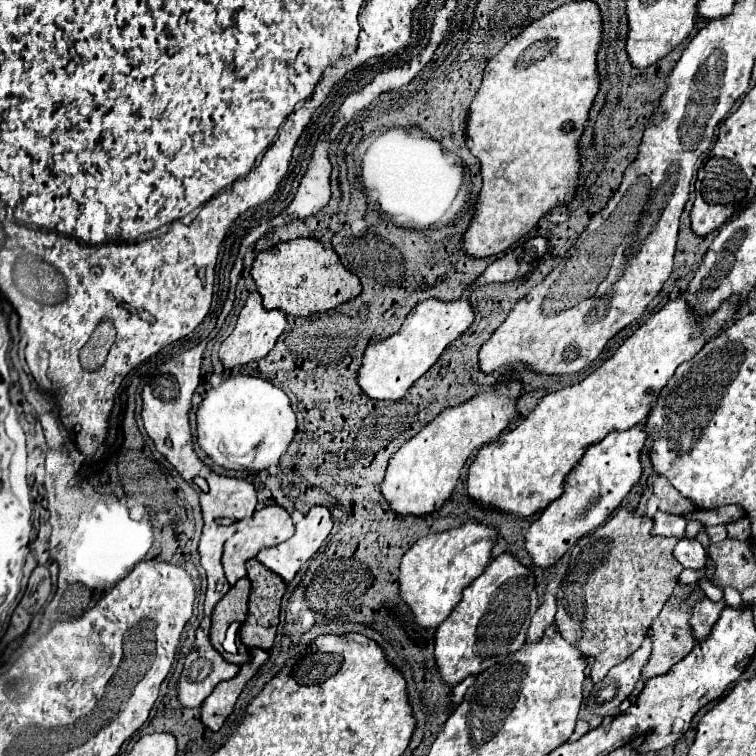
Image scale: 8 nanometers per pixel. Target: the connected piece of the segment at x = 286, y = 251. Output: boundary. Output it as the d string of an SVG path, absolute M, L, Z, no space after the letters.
M295 238L281 242L269 250L261 250L251 266L253 282L263 296L267 310L283 310L289 316L307 316L337 308L361 292L359 278L341 266L333 248L323 246L315 238Z

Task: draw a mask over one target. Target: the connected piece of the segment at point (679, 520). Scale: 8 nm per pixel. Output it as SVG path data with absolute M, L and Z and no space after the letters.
M657 510L653 516L653 536L675 536L675 538L683 538L685 532L685 520L683 516L675 516L675 514L667 514Z

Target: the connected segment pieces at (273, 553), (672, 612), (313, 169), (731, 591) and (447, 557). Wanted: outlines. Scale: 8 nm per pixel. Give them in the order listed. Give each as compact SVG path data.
M315 506L315 508L311 508L311 510L295 524L295 534L293 534L289 540L281 542L281 544L277 544L277 546L271 546L271 548L263 548L263 550L257 554L257 560L259 560L265 568L269 568L271 572L279 574L285 582L291 582L291 580L295 578L297 570L319 550L321 542L329 536L331 528L333 528L333 516L331 516L329 508L325 508L325 506Z
M677 584L673 594L669 596L669 600L665 602L659 618L653 622L653 626L649 628L649 636L653 640L653 652L649 656L649 664L645 664L645 668L641 670L641 680L647 682L655 676L661 676L661 674L667 674L679 660L683 660L691 648L695 646L695 638L691 636L691 630L689 630L689 616L693 612L693 606L695 602L703 596L703 590L697 586L697 584L691 584L691 586L681 586Z
M330 122L319 136L311 162L307 166L307 172L303 174L299 182L297 194L293 196L291 204L285 208L291 220L313 216L313 210L321 210L331 198L331 190L329 190L331 162L327 154L329 154L329 144L331 144L328 136L332 127L333 123Z
M723 586L723 592L725 592L725 602L727 602L727 606L733 606L733 608L741 608L741 610L745 610L745 604L741 602L741 596L737 594L735 588Z
M473 520L461 528L441 534L429 534L417 540L401 558L399 596L409 606L415 624L421 628L439 628L439 624L461 602L461 592L487 568L491 562L491 548L497 540L497 530L481 526Z

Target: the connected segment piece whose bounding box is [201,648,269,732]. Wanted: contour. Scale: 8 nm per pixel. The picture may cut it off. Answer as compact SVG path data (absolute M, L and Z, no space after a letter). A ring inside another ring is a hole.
M249 648L249 652L251 652L251 660L239 666L237 676L233 676L233 678L227 680L227 682L217 684L215 690L213 690L213 694L209 694L207 700L201 704L201 722L203 722L209 730L213 730L213 732L217 732L217 730L223 726L223 722L227 720L227 716L233 712L235 700L237 700L237 696L241 694L243 686L251 680L251 676L259 670L259 666L261 666L261 664L267 660L267 656L269 656L269 654L267 654L265 650L261 650L261 648L253 648L253 650Z

